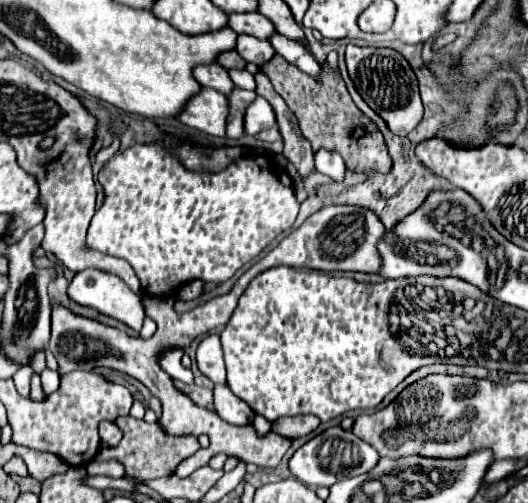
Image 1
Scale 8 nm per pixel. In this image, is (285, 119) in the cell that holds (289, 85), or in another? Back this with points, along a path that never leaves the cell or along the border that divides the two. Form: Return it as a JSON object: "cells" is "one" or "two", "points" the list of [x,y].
{"cells":"two","points":[[259,71],[263,71],[269,77],[275,90],[283,97],[291,112],[293,112],[294,117],[297,117],[300,131],[309,140],[314,153]]}

